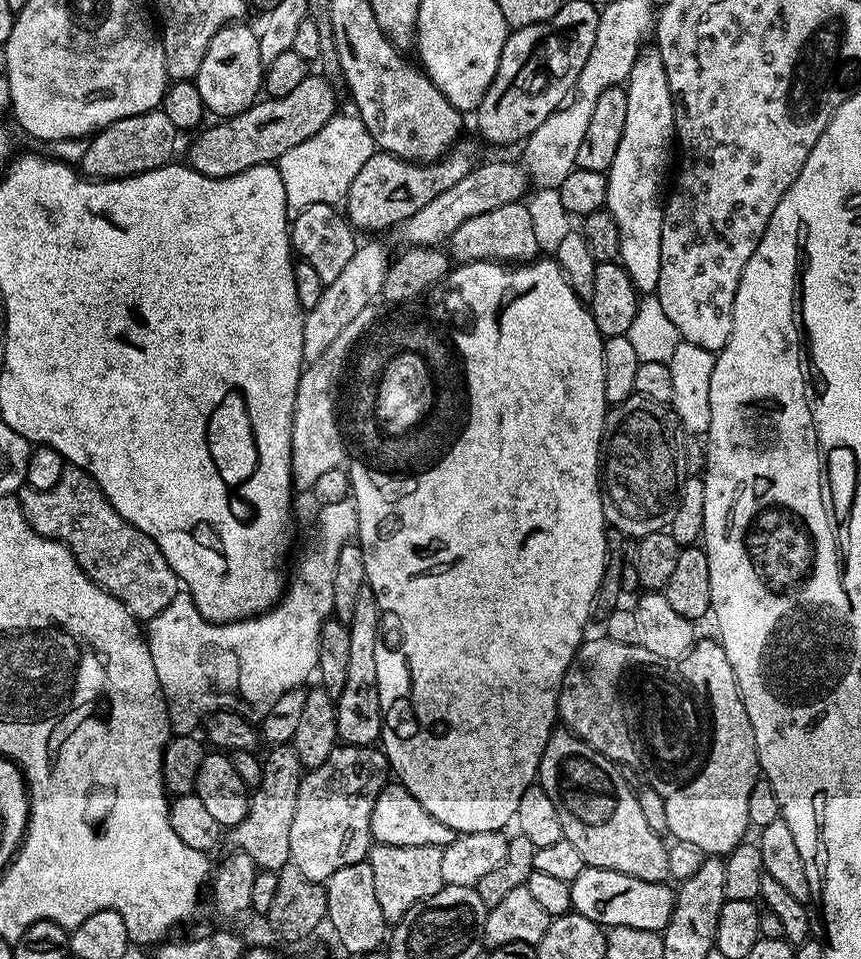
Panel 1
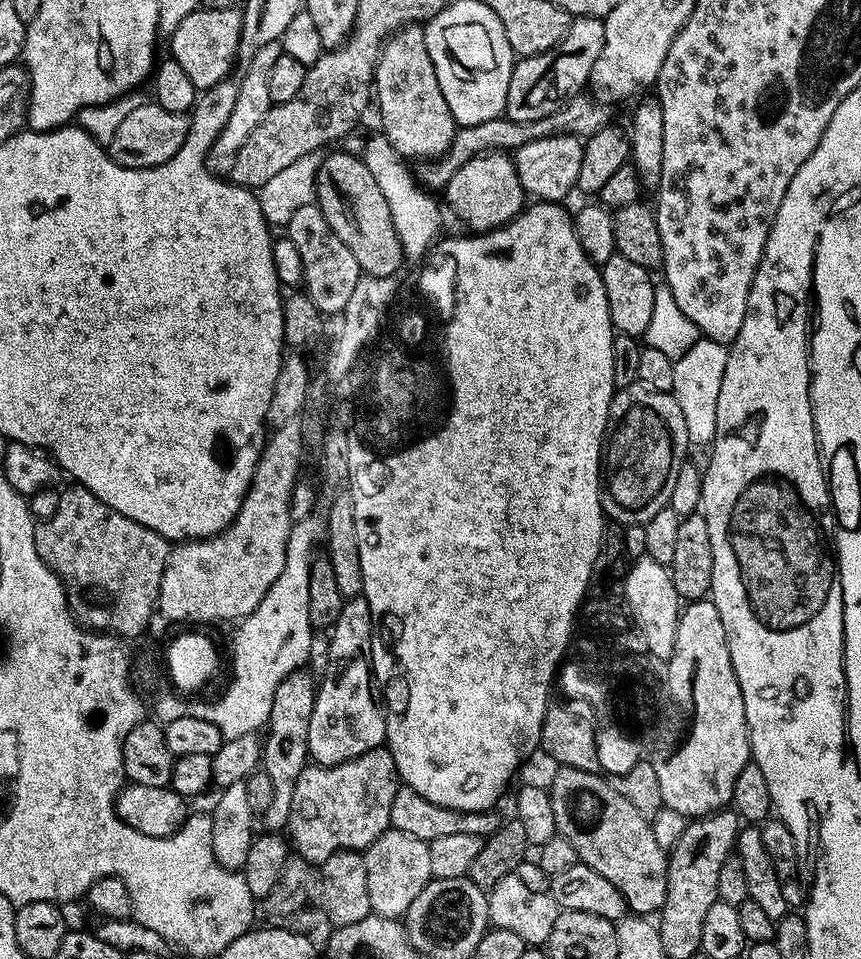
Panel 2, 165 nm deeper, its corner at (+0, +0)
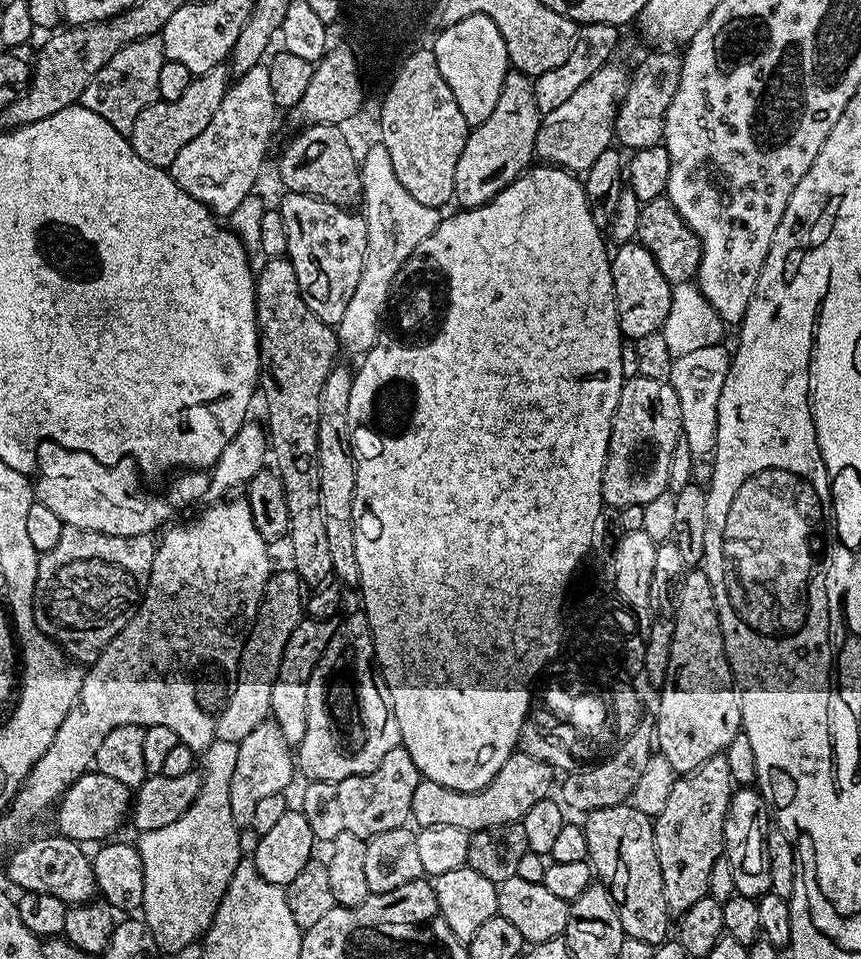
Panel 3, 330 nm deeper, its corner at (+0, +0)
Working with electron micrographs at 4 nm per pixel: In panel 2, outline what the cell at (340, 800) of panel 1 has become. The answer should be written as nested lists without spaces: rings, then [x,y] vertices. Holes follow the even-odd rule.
[[[387,746],[334,766],[309,763],[302,774],[298,774],[298,782],[294,782],[294,802],[290,802],[286,832],[295,855],[310,864],[322,866],[332,854],[368,848],[390,827],[390,806],[394,803],[397,787],[396,763]]]

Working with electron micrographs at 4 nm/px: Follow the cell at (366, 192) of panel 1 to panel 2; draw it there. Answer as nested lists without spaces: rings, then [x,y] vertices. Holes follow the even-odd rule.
[[[581,94],[565,99],[556,112],[546,118],[538,118],[530,122],[518,122],[517,120],[509,120],[507,115],[502,115],[490,122],[478,122],[478,126],[457,127],[456,136],[447,152],[437,159],[419,165],[419,183],[429,190],[443,190],[450,182],[450,178],[454,178],[458,169],[466,166],[466,162],[470,162],[470,158],[480,156],[484,152],[512,154],[515,153],[517,148],[526,146],[526,142],[538,142],[538,138],[550,138],[551,136],[587,138],[592,136],[599,128],[604,128],[607,124],[613,123],[614,117],[607,107],[611,108],[603,99],[592,94]]]

